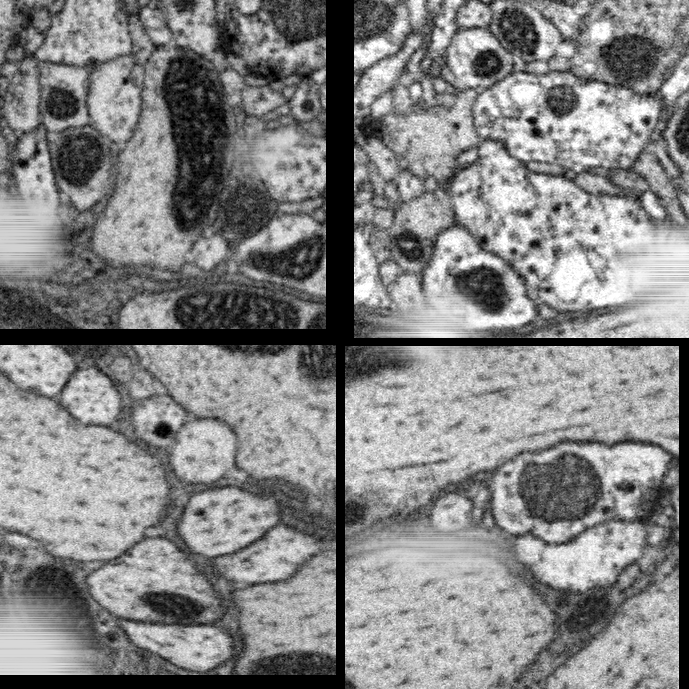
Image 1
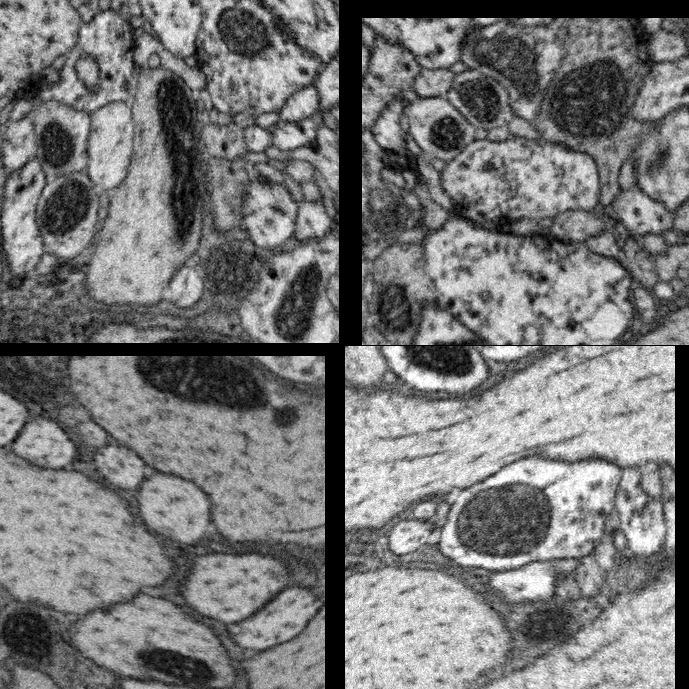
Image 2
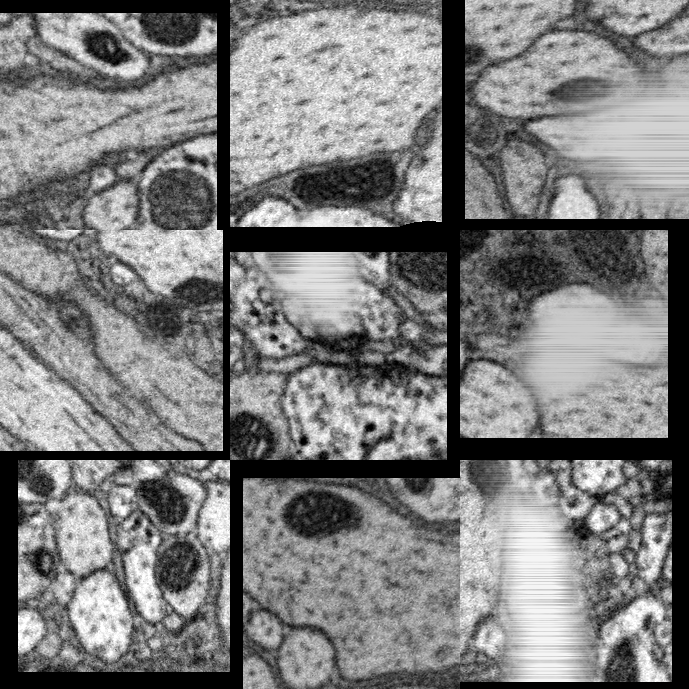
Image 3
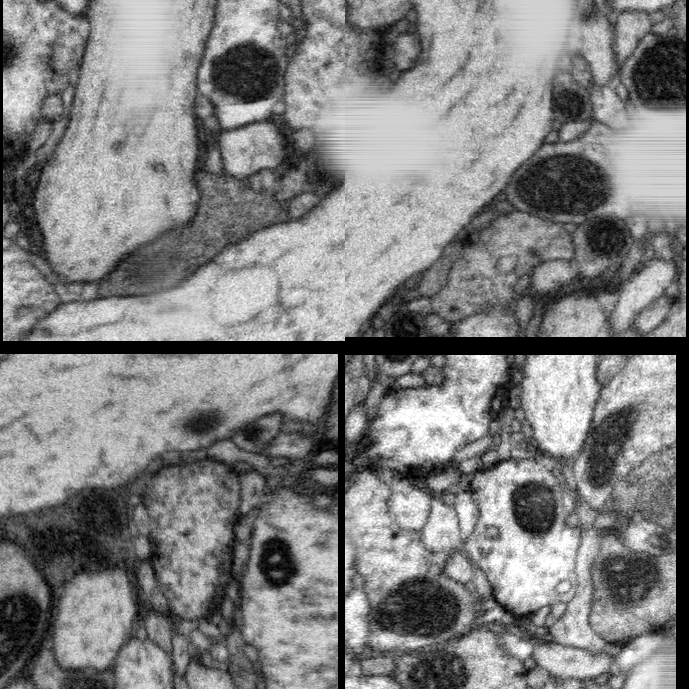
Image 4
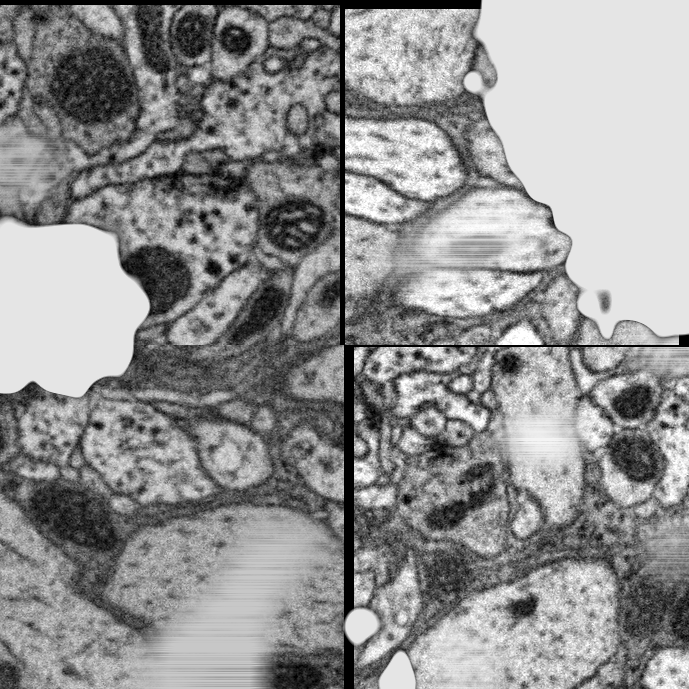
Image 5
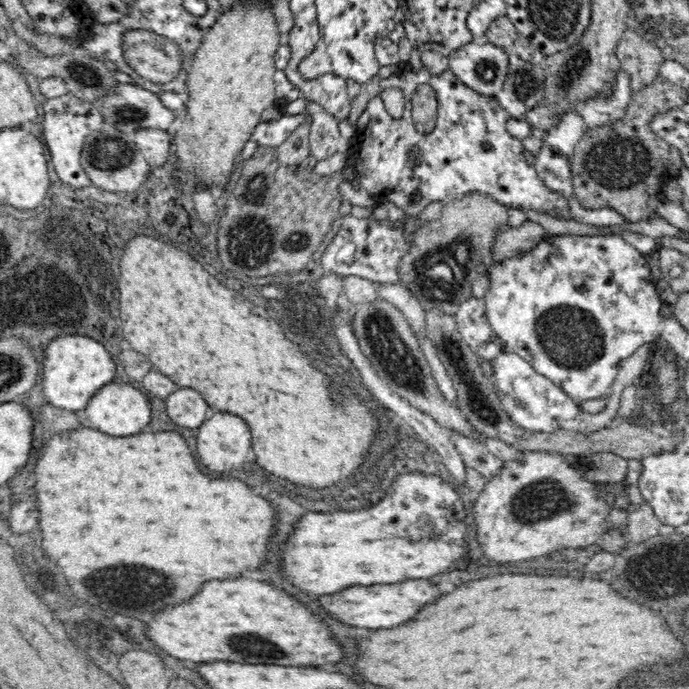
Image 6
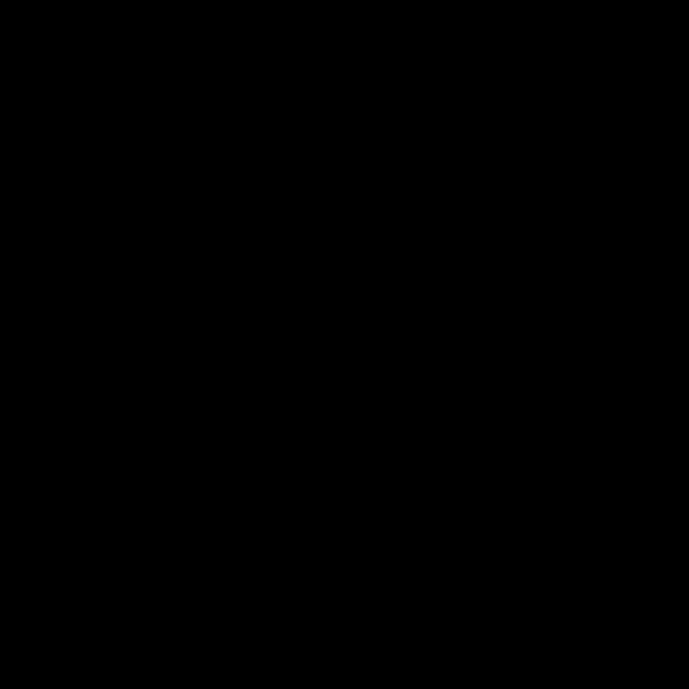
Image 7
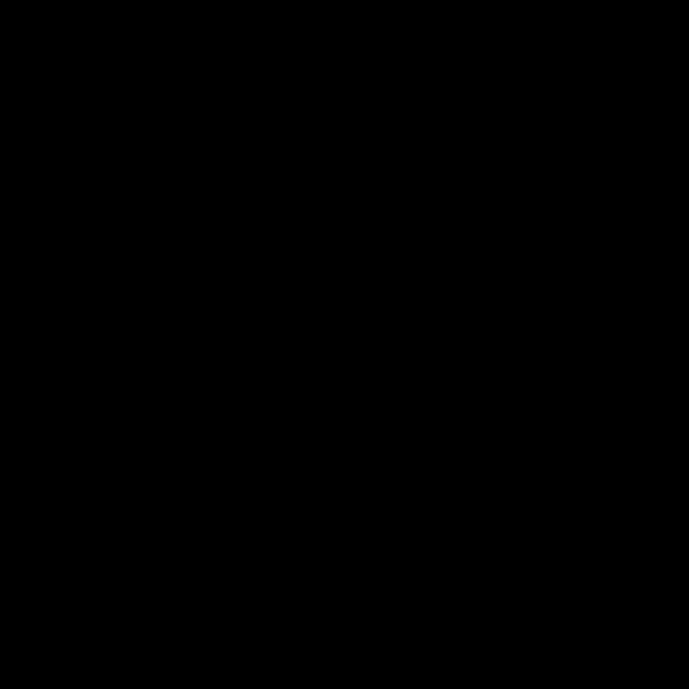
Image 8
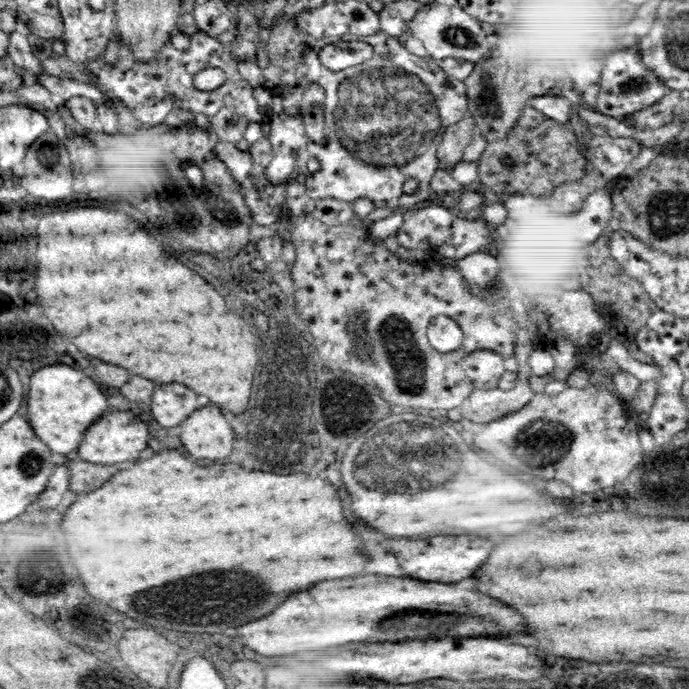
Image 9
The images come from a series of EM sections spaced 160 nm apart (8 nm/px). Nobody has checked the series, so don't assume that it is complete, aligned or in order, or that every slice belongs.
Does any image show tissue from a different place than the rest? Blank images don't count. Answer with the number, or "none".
4

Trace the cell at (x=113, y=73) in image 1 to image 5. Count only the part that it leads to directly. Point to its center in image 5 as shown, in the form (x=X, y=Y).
(x=593, y=428)

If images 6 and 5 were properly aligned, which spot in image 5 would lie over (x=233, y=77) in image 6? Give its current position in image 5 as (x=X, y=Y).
(x=533, y=354)

